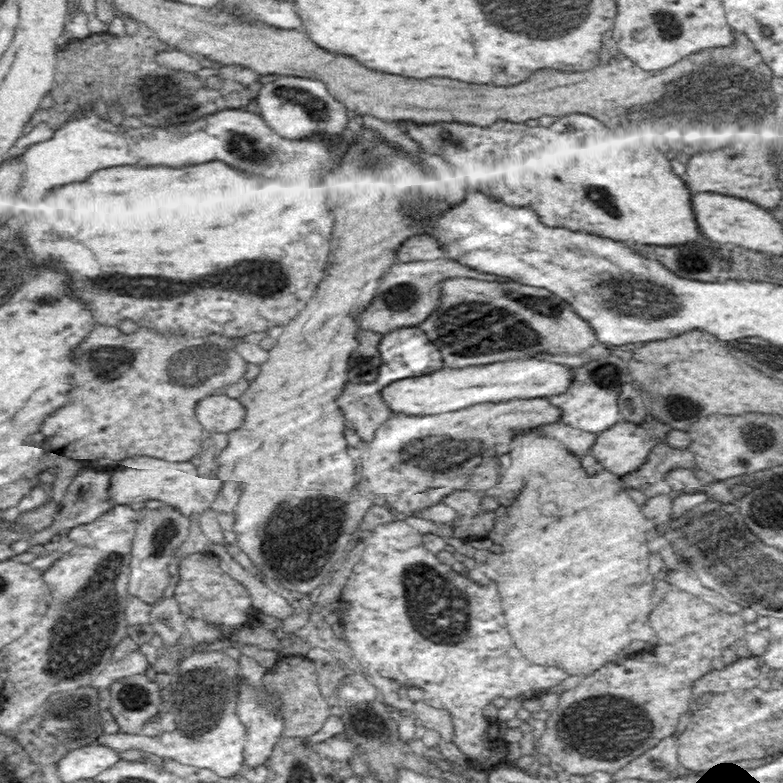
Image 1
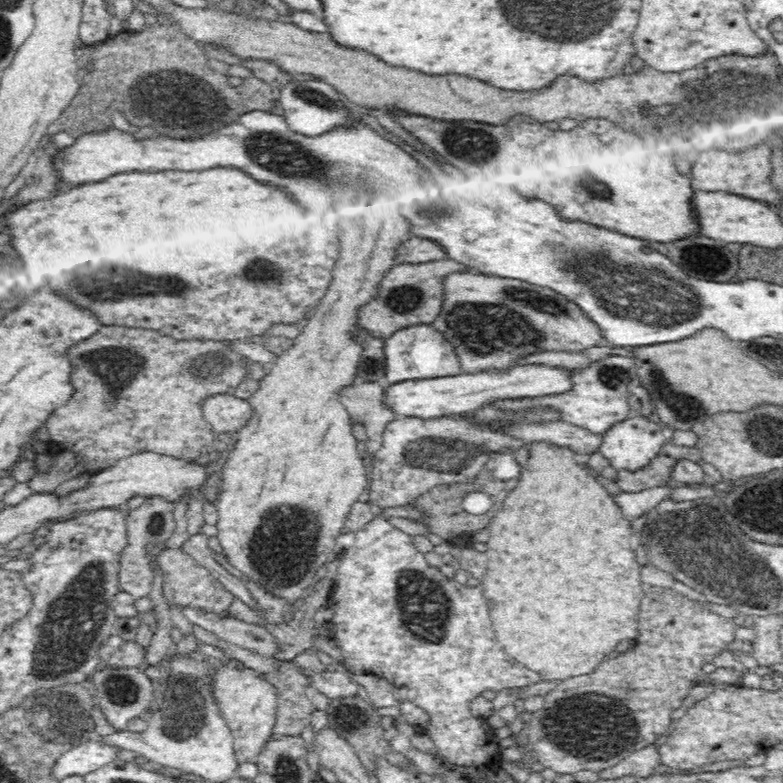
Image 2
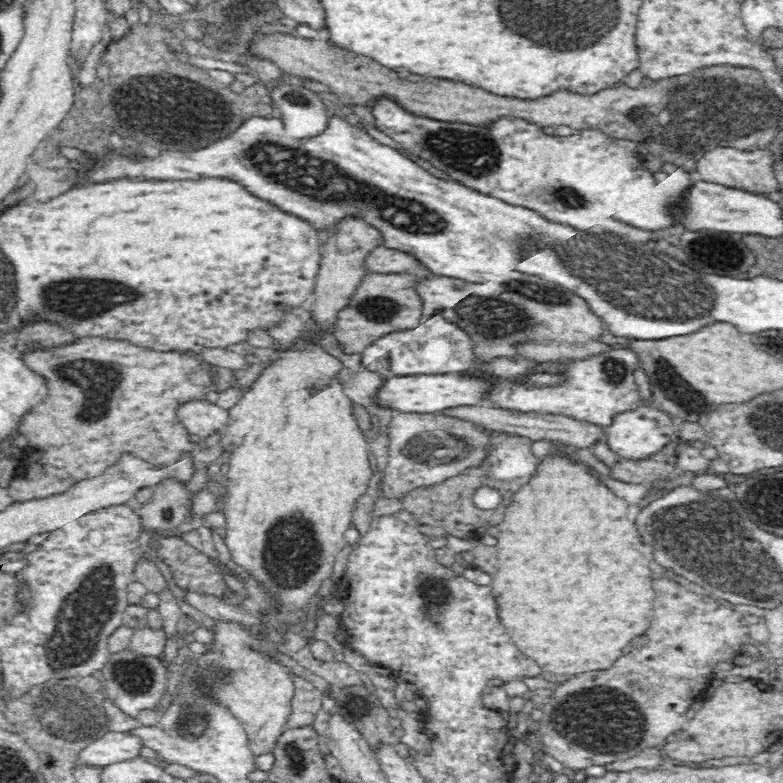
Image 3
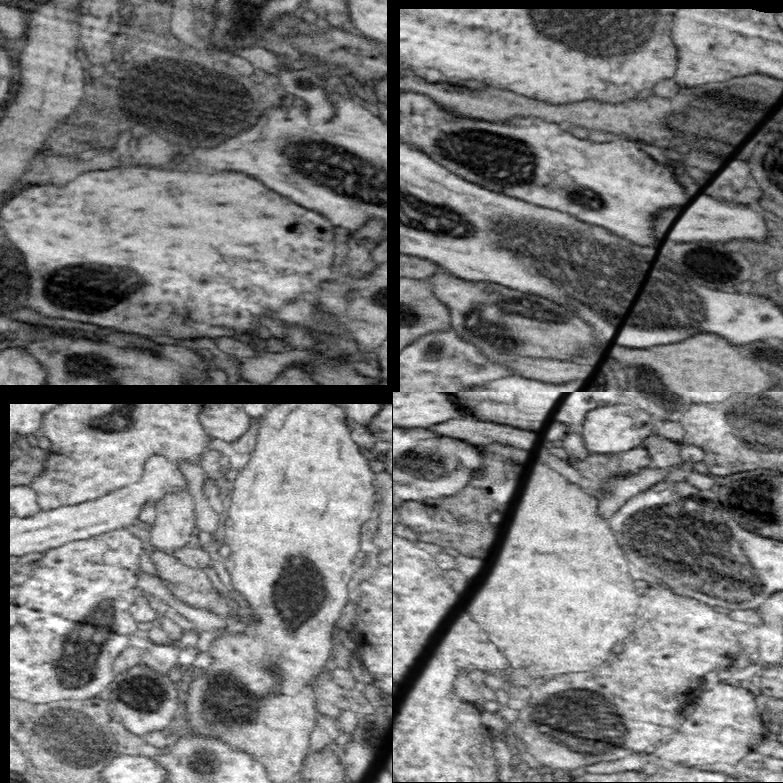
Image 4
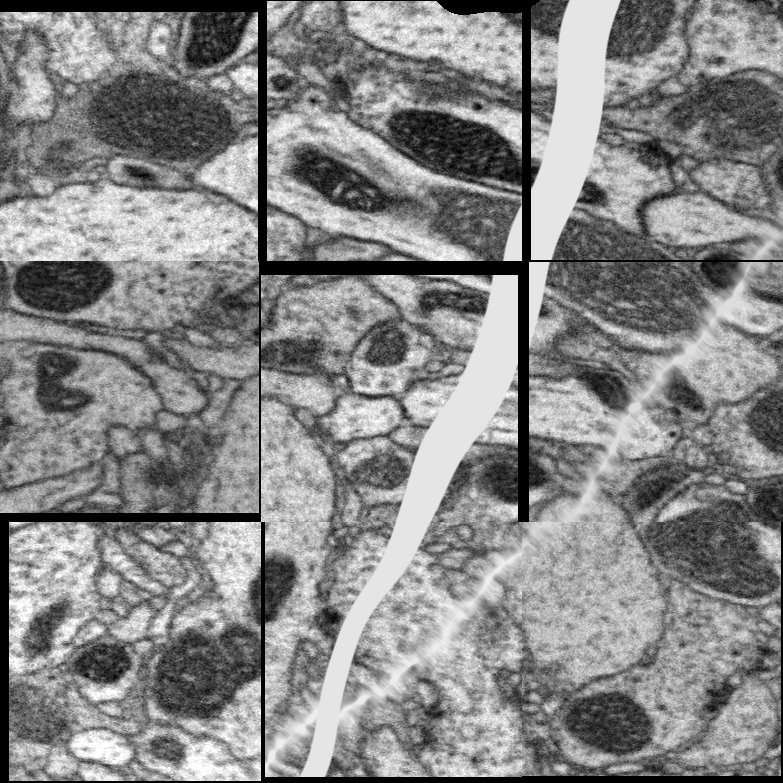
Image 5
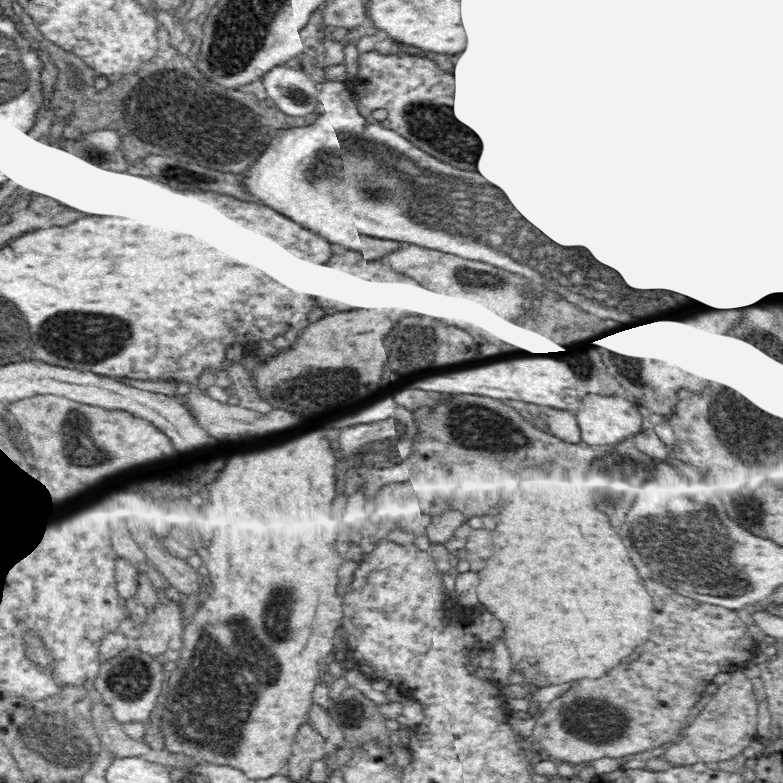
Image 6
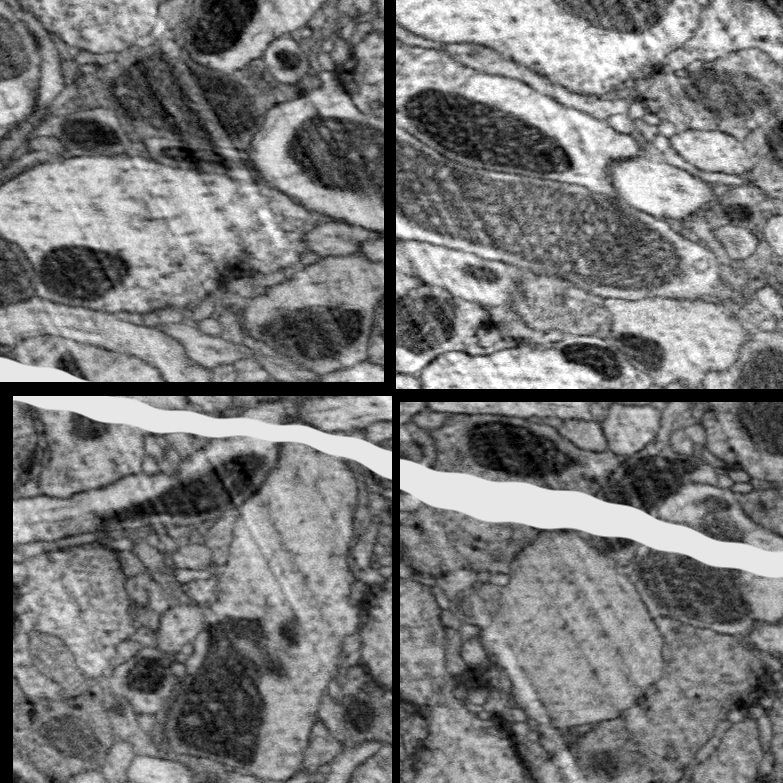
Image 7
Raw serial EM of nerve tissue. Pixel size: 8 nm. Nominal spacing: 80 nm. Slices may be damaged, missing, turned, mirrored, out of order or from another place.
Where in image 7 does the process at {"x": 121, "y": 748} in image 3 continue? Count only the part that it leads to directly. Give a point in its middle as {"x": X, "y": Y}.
{"x": 172, "y": 779}

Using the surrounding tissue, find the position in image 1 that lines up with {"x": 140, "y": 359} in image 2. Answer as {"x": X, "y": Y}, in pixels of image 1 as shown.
{"x": 130, "y": 359}

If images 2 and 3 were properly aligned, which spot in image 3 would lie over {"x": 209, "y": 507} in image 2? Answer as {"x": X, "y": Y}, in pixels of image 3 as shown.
{"x": 216, "y": 500}

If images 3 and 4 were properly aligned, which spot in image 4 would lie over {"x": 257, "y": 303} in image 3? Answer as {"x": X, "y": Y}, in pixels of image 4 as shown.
{"x": 273, "y": 293}

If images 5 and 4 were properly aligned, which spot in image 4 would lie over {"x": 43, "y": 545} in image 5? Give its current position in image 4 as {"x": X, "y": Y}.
{"x": 76, "y": 565}

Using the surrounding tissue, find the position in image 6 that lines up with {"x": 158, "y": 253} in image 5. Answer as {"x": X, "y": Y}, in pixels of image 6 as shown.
{"x": 182, "y": 286}

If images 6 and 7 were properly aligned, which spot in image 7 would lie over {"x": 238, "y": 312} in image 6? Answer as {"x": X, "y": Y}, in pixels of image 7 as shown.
{"x": 236, "y": 251}

